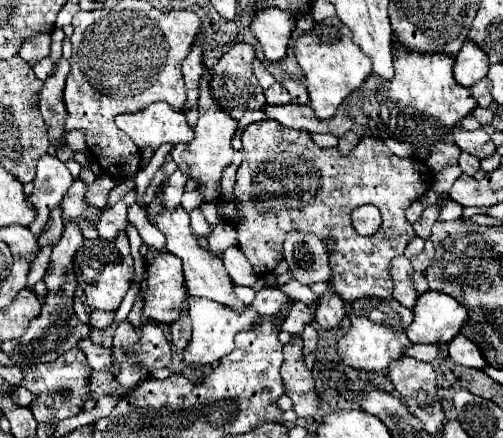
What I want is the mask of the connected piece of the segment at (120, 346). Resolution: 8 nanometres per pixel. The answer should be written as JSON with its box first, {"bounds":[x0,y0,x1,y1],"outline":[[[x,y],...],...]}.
{"bounds":[112,320,172,390],"outline":[[[124,320],[118,324],[116,334],[114,334],[114,346],[112,346],[112,360],[116,362],[118,374],[114,380],[124,388],[130,390],[132,386],[138,386],[142,380],[150,378],[154,370],[166,368],[172,358],[172,348],[170,342],[164,334],[164,328],[156,322],[144,322],[142,326],[134,328],[130,320]]]}

